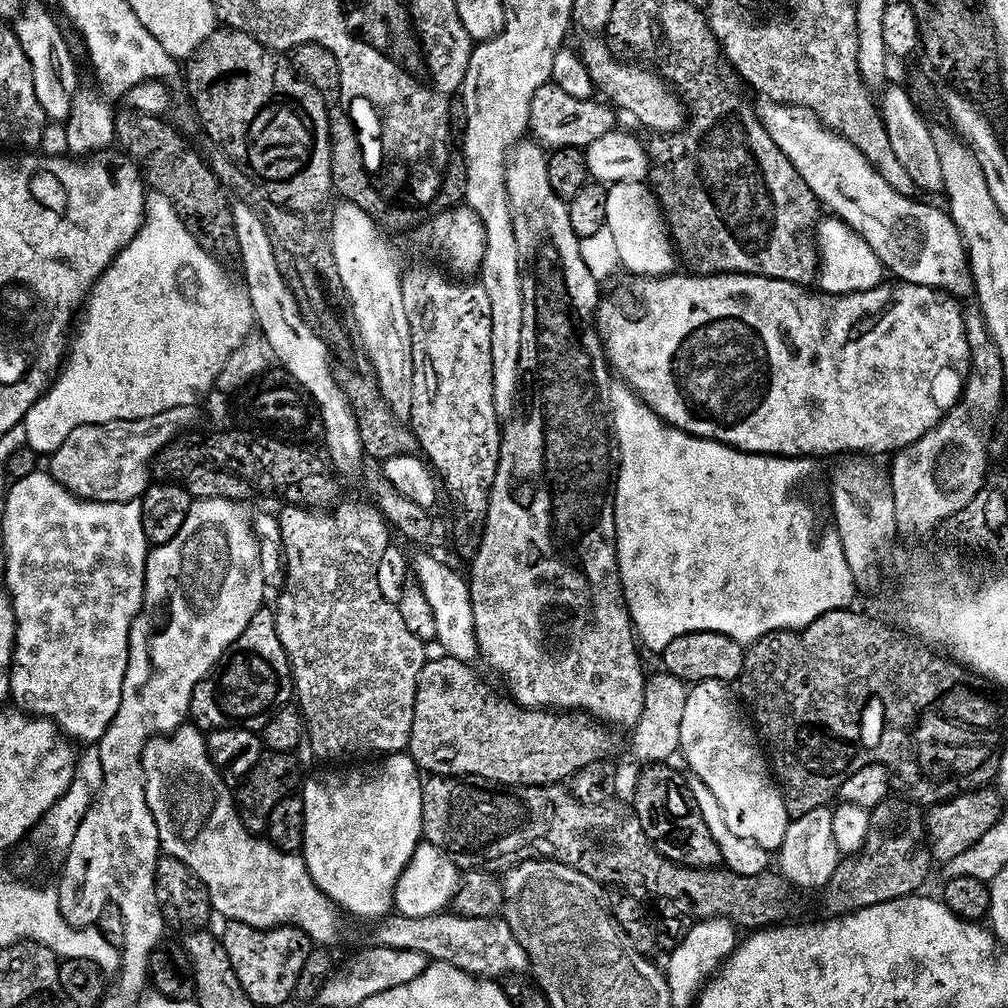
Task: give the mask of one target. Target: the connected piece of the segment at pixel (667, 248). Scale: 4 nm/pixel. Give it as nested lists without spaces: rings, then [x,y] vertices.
[[[618,181],[607,185],[606,194],[606,229],[607,236],[614,238],[615,249],[618,250],[621,269],[633,272],[636,276],[659,278],[667,276],[677,267],[678,257],[674,251],[671,236],[668,235],[668,225],[664,222],[664,214],[660,210],[660,203],[656,200],[656,193],[645,181]]]

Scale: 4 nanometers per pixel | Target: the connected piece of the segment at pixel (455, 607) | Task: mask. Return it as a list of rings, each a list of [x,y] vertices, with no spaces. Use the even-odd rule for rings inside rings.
[[[428,552],[411,553],[410,572],[415,583],[419,584],[422,594],[426,594],[426,602],[430,602],[430,610],[434,614],[436,640],[443,651],[456,660],[472,662],[477,659],[478,645],[476,627],[474,626],[473,604],[468,593],[468,580],[460,577],[448,564],[443,564],[436,556]]]

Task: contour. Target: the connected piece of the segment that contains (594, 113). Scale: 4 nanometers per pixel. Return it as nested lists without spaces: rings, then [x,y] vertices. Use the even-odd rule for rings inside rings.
[[[549,82],[540,85],[530,97],[530,123],[535,140],[541,147],[583,149],[606,131],[613,129],[614,122],[610,113],[604,111],[600,104],[590,100],[582,100],[566,92],[559,83]]]

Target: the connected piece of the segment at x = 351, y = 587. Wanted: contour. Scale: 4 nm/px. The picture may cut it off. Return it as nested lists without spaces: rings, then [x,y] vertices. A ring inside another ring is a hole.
[[[337,503],[331,510],[317,510],[312,507],[299,506],[296,504],[288,504],[281,512],[278,512],[278,519],[280,522],[280,529],[282,530],[282,546],[284,547],[284,585],[278,589],[280,596],[274,603],[274,611],[276,614],[276,629],[278,630],[278,638],[282,642],[282,646],[288,655],[288,665],[292,668],[292,686],[294,689],[294,700],[300,709],[300,715],[304,718],[304,731],[306,733],[307,747],[312,747],[312,752],[316,756],[321,756],[324,760],[340,760],[343,756],[364,756],[360,758],[368,758],[371,752],[375,754],[387,754],[389,752],[402,752],[407,749],[408,739],[410,738],[410,726],[412,725],[412,715],[414,714],[414,698],[416,697],[416,683],[418,682],[418,674],[422,670],[426,659],[425,641],[420,640],[414,634],[410,634],[410,630],[406,630],[406,622],[402,622],[402,614],[398,614],[396,605],[390,603],[386,598],[382,598],[382,590],[378,590],[378,562],[382,559],[382,550],[386,550],[390,546],[388,540],[388,532],[390,533],[389,525],[384,519],[382,513],[377,510],[371,503],[366,504],[342,504]]]

